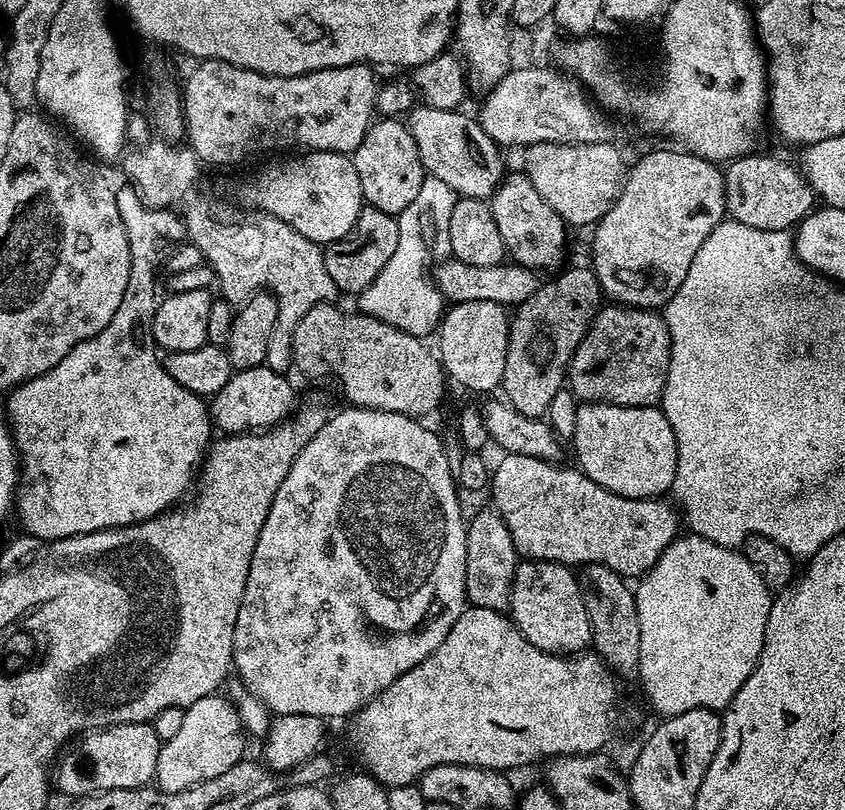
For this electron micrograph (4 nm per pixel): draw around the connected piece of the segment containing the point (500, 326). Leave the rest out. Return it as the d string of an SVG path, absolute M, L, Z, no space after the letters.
M462 302L452 304L438 325L438 355L449 381L457 380L472 392L492 394L500 388L502 370L506 370L509 313L505 305L494 302Z

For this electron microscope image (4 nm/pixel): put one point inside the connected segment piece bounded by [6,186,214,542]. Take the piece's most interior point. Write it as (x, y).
(106, 439)

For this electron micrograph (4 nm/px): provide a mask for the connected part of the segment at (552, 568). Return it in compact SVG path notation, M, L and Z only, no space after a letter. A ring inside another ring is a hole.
M521 559L512 579L510 619L516 629L543 652L580 654L591 645L592 631L582 602L577 573L567 564Z

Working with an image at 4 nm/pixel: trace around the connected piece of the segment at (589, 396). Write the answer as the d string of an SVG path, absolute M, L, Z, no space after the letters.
M604 306L592 319L592 325L588 327L588 333L582 338L578 350L574 350L572 360L568 364L566 384L572 395L580 402L650 408L659 405L669 370L670 330L659 311L650 308Z

